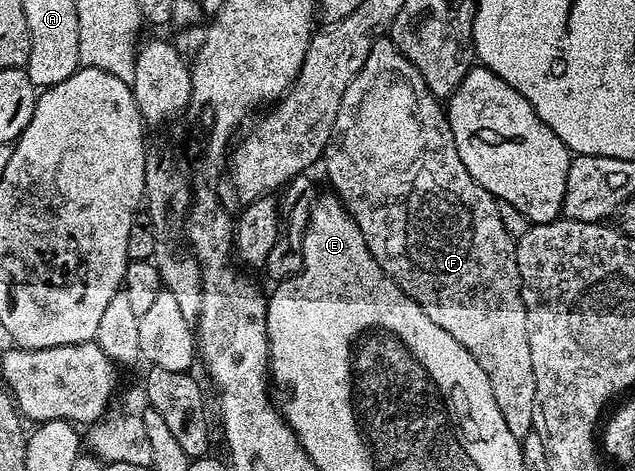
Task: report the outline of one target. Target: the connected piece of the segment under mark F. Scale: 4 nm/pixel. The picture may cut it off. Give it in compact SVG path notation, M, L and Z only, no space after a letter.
M382 36L373 43L371 52L367 52L367 60L363 63L363 68L355 76L355 80L351 80L351 84L347 84L347 92L343 92L343 104L339 104L339 116L335 116L335 128L331 132L331 140L327 144L323 155L323 167L325 166L325 174L329 177L329 182L332 193L343 203L346 212L353 217L355 224L359 228L359 232L363 236L363 240L367 244L367 248L371 252L371 256L379 264L379 268L383 268L386 276L396 284L399 289L411 296L411 300L415 300L415 304L419 304L423 308L423 312L427 312L427 316L431 316L431 320L435 320L435 324L439 324L439 328L443 328L443 332L451 332L451 336L455 336L455 340L459 340L459 344L463 344L463 348L467 348L467 352L471 352L471 356L475 356L475 360L479 360L479 368L483 368L483 372L487 372L487 380L491 380L491 392L495 392L495 404L499 404L499 412L503 412L503 420L507 423L507 428L511 430L511 436L518 440L526 438L535 426L535 372L531 368L531 344L527 344L527 312L523 304L523 296L521 295L521 277L519 276L519 268L517 267L517 244L514 238L507 232L507 228L503 228L503 220L499 220L498 201L494 198L491 192L487 192L487 188L483 188L471 176L471 172L467 172L467 168L463 168L463 160L459 160L459 148L455 148L455 136L451 136L451 128L446 111L443 109L442 103L432 92L427 88L427 84L423 80L423 76L419 76L419 68L415 68L415 64L411 64L411 60L407 60L407 56L403 56L399 52L399 48L388 37Z

